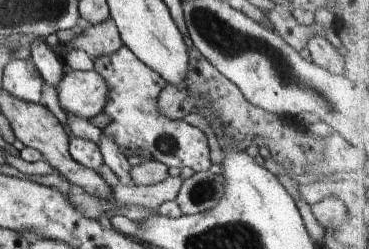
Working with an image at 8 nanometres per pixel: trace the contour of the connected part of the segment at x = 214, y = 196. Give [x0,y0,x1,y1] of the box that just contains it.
[175,171,224,214]

